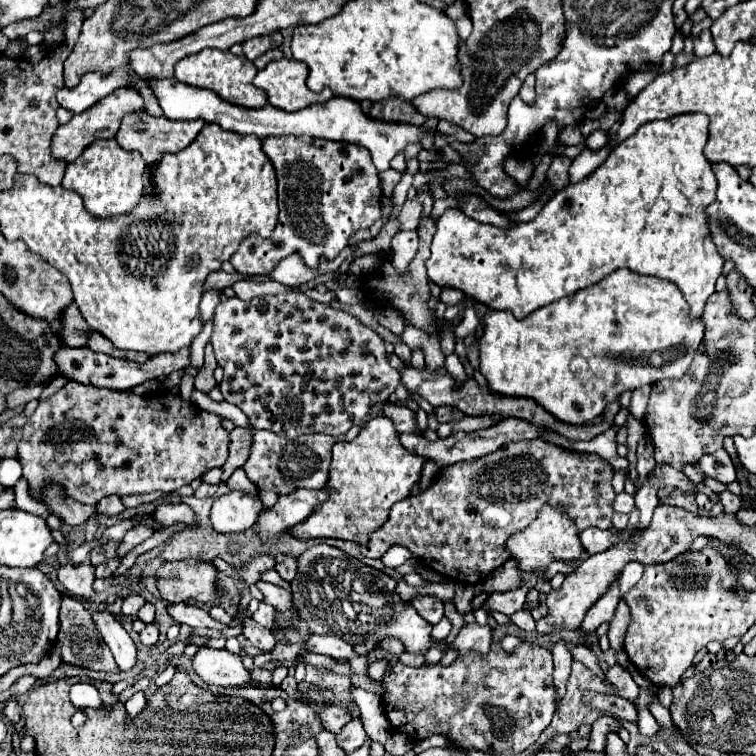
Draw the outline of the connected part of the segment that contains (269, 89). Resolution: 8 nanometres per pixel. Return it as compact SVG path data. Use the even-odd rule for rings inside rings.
M281 58L269 62L257 72L257 86L263 88L273 106L281 106L287 112L307 108L311 104L327 102L333 92L325 88L323 92L311 92L305 84L309 68L303 62Z

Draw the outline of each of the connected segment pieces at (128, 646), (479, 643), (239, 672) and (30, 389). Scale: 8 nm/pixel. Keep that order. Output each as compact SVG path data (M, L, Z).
M107 610L93 612L93 622L103 636L105 644L111 648L113 658L121 670L131 670L137 662L137 648L127 630L115 620L115 616Z
M465 624L459 630L455 642L451 642L449 646L445 646L443 652L447 652L447 650L455 650L457 652L457 648L469 648L477 656L485 656L489 652L489 648L491 648L491 638L489 638L489 630L487 628L489 626Z
M199 648L199 652L193 656L193 670L207 684L215 686L245 686L253 682L253 676L243 666L241 656L225 648Z
M35 384L35 386L27 386L27 388L19 388L15 392L11 392L11 396L7 396L7 408L19 408L25 406L29 400L35 400L41 396L41 392L49 386L47 384Z

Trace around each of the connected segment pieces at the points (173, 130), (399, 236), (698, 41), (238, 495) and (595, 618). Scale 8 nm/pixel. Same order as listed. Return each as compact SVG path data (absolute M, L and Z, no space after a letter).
M133 112L133 114L123 118L115 140L125 150L141 152L143 160L147 164L151 164L151 162L157 162L165 152L179 152L179 150L187 148L195 140L195 136L201 132L203 126L205 126L203 120L167 120L165 116L157 118L157 116L151 116L147 112Z
M401 230L393 236L393 242L391 242L391 264L395 266L397 272L403 272L407 274L407 268L411 264L411 260L415 258L415 252L417 252L417 232L411 230Z
M703 30L697 38L695 38L695 54L697 56L709 56L715 52L715 42L711 40L711 30Z
M229 492L213 502L209 520L215 532L243 532L251 528L263 508L257 494L249 492Z
M613 582L607 594L599 598L599 602L595 602L591 610L585 614L585 620L581 622L581 630L589 634L595 632L603 622L611 622L617 604L619 604L619 590L617 590L617 582Z

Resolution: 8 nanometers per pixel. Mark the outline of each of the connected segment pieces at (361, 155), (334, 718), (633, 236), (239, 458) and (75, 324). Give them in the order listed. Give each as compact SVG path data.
M267 136L261 140L263 152L269 156L277 170L279 182L279 222L271 238L261 236L245 236L231 256L231 264L239 274L249 278L259 278L271 274L277 264L289 254L299 254L309 268L319 268L319 260L333 260L339 256L343 248L347 248L349 238L359 232L371 228L381 218L381 186L377 168L371 162L371 154L367 148L359 144L335 144L331 140L319 140L311 136Z
M313 706L319 714L321 714L321 720L323 720L323 726L325 726L325 730L329 730L329 732L333 732L333 734L337 734L351 718L353 718L353 712L351 712L351 708L347 708L347 706Z
M679 114L643 124L633 136L617 144L593 174L559 190L537 218L525 224L499 228L469 218L461 208L447 208L437 220L431 258L425 262L429 280L439 286L459 288L493 310L511 308L515 318L525 318L541 306L601 282L619 268L629 268L677 284L691 308L689 316L699 318L723 270L723 258L711 242L705 216L705 208L715 200L717 192L715 174L703 154L707 126L709 120L703 114Z
M235 428L231 432L229 444L229 458L223 464L223 480L227 480L235 468L243 466L251 448L251 428Z
M71 302L63 310L63 316L59 316L59 322L63 324L63 338L61 340L65 342L65 346L85 346L85 342L87 342L85 332L89 332L91 328L83 320L75 302Z

